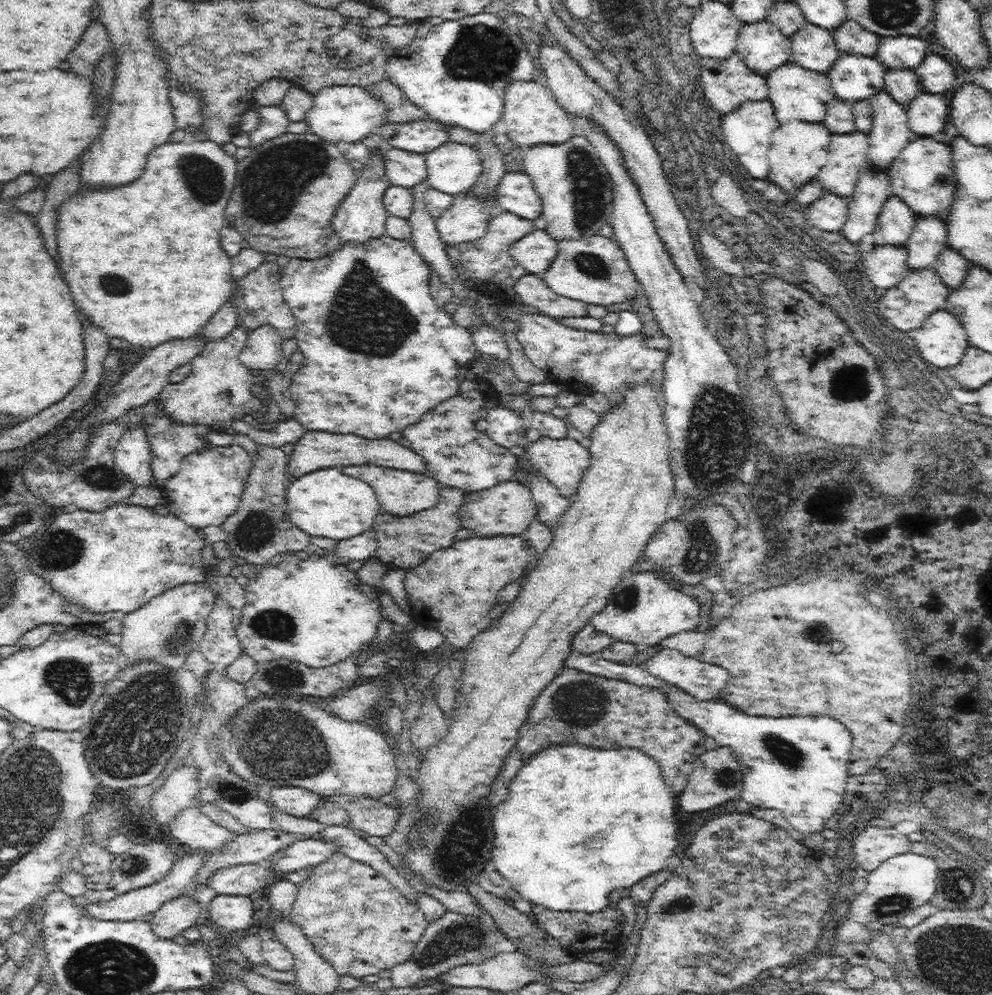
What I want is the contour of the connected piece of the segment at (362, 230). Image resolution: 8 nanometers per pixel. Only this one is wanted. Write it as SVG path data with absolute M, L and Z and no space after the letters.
M385 144L370 148L370 158L368 167L358 172L357 182L350 190L350 194L338 206L337 212L333 216L331 225L334 226L334 233L338 235L341 245L358 245L369 242L374 238L381 238L386 235L386 217L389 215L384 209L383 198L386 188L390 186L390 181L386 177L386 164L381 158Z

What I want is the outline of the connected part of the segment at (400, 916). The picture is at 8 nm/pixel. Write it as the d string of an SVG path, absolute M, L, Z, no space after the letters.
M334 853L326 862L314 866L310 877L298 885L289 918L302 929L309 942L339 975L349 974L358 979L408 960L429 923L418 905L404 897L385 876L374 867L351 859L344 853Z

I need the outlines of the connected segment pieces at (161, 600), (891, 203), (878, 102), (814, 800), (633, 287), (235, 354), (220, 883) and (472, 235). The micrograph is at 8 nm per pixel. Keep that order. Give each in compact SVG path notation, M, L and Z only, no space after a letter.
M186 582L162 594L155 596L144 606L125 613L122 619L121 655L122 664L126 668L136 665L139 661L152 661L170 670L179 671L186 663L190 652L199 649L200 640L207 630L207 620L211 613L216 593L208 582Z
M890 194L889 200L879 212L871 233L878 246L884 244L904 246L914 230L916 220L915 212L898 197Z
M885 90L874 94L868 101L873 110L873 123L867 134L867 163L874 171L888 174L894 159L913 139L907 109Z
M573 648L564 661L564 667L574 668L582 673L623 681L626 684L660 689L662 693L666 693L668 695L667 701L678 713L678 717L690 721L705 736L712 737L716 742L719 742L719 746L730 747L733 750L733 757L739 760L738 765L744 773L740 798L749 803L750 806L758 806L758 809L779 810L790 826L799 832L820 832L824 829L824 823L834 814L840 812L838 806L843 801L846 778L849 776L847 762L849 761L853 738L850 731L838 720L828 718L828 716L772 718L744 714L724 700L698 700L692 694L653 676L644 666L634 664L634 662L627 665L614 663L604 660L598 655L589 656L578 653Z
M597 235L574 241L562 240L557 247L557 257L542 274L546 286L556 294L586 304L607 306L627 302L643 290L616 240Z
M240 325L236 326L228 336L214 338L206 342L205 347L191 360L190 374L179 383L168 383L164 385L157 400L163 406L162 414L167 414L178 424L202 424L212 431L222 431L230 428L232 420L242 419L246 413L259 416L261 411L260 401L252 394L252 387L258 379L252 375L250 369L244 366L239 359L239 354L244 348L249 332Z
M264 863L227 866L215 870L208 884L216 894L250 896L256 890L267 890L271 878Z
M470 192L453 200L452 207L435 220L436 229L446 247L456 247L482 238L487 231L487 222L492 218L496 198L486 201Z

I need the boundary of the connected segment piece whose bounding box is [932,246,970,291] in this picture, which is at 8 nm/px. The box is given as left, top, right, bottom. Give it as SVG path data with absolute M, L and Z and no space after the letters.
M946 246L932 268L938 273L942 282L952 291L956 290L966 280L970 264L956 249Z

